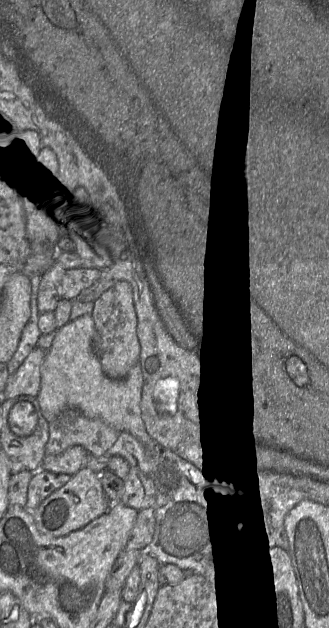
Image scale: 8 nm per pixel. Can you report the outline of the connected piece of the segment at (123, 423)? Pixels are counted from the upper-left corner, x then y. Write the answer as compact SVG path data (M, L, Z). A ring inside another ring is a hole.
M83 315L56 330L53 342L41 366L37 395L44 418L51 422L67 410L77 410L89 418L97 418L117 431L135 436L145 447L154 444L141 418L142 373L135 364L122 379L108 377L102 369L95 345L95 325L91 315Z

